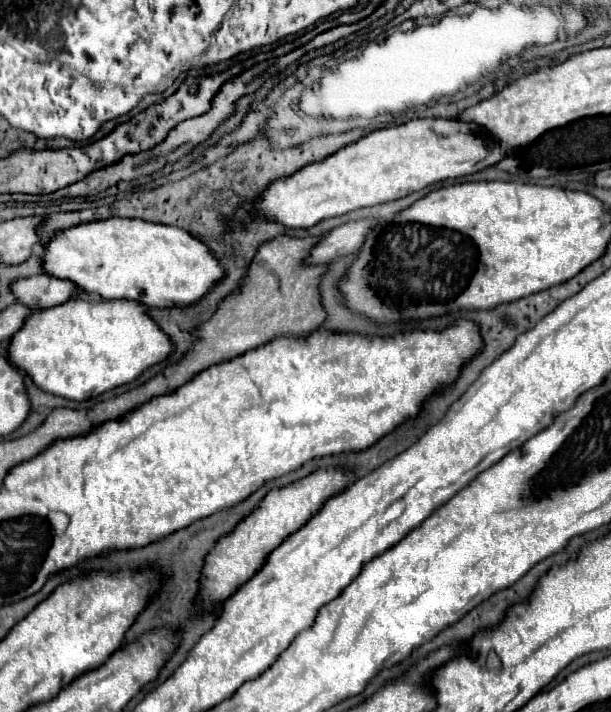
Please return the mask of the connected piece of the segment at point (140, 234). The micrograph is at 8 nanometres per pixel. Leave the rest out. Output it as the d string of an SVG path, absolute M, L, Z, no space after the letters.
M130 218L78 224L60 232L46 246L42 262L46 274L70 280L86 292L98 292L106 300L134 298L148 308L186 308L196 304L224 276L220 260L190 232Z

